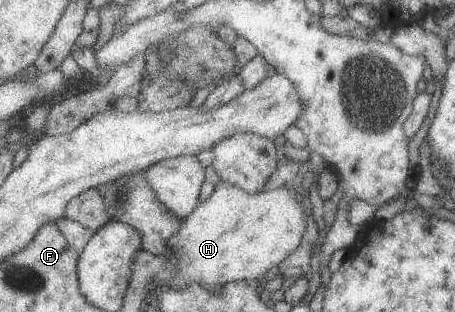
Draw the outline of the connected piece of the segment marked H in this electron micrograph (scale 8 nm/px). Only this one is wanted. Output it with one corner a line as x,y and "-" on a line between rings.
220,180
211,198
202,202
187,220
182,220
181,230
167,240
177,266
172,286
185,290
196,283
201,288
220,288
232,282
259,279
301,246
307,226
297,190
281,187
249,193

